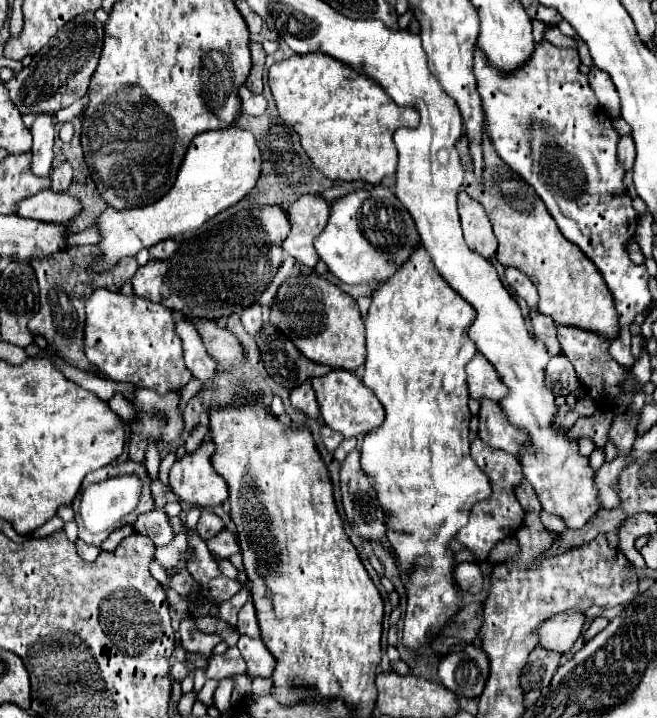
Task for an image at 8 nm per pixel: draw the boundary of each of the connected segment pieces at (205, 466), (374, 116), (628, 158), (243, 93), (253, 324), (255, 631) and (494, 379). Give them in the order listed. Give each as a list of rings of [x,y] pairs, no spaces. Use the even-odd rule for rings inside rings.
[[[200,443],[192,453],[186,453],[182,459],[178,459],[172,469],[170,469],[170,477],[168,483],[172,487],[172,491],[182,499],[188,501],[192,505],[218,505],[224,503],[228,497],[228,487],[226,481],[214,471],[210,459],[212,459],[212,451],[216,451],[214,443]]]
[[[324,53],[294,55],[286,61],[274,63],[268,71],[268,85],[276,101],[278,117],[286,125],[292,125],[292,129],[300,135],[302,149],[312,165],[330,181],[364,181],[372,187],[380,185],[384,177],[396,173],[398,153],[392,133],[398,127],[416,127],[420,121],[416,109],[398,107],[374,79],[354,71],[348,65],[342,65]]]
[[[622,135],[620,141],[618,141],[618,161],[620,161],[620,165],[622,165],[626,171],[632,169],[632,165],[634,165],[634,155],[636,155],[636,151],[634,151],[634,141],[632,141],[632,137],[630,137],[630,135]]]
[[[240,87],[238,97],[242,101],[244,115],[262,115],[266,111],[266,99],[262,95],[254,95],[246,87]]]
[[[252,303],[252,307],[248,307],[248,309],[242,311],[240,319],[242,319],[242,325],[246,327],[246,331],[252,337],[256,337],[258,329],[262,327],[262,305],[260,303]]]
[[[252,599],[240,609],[236,629],[238,629],[240,635],[260,637],[260,627],[258,627],[258,621],[256,621],[256,611],[254,611],[254,603],[252,603]]]
[[[476,353],[476,357],[472,357],[472,361],[466,365],[466,375],[468,375],[468,389],[474,399],[488,397],[492,401],[498,401],[508,391],[502,385],[496,369],[480,353]]]

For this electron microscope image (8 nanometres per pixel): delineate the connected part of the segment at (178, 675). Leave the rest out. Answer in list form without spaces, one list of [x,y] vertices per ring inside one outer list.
[[[176,661],[176,663],[172,663],[172,667],[170,667],[170,677],[174,679],[174,681],[182,681],[186,675],[188,675],[188,663],[186,661]]]

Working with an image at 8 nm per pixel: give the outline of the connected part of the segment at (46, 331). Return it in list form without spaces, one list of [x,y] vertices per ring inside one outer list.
[[[74,245],[66,251],[54,253],[44,259],[30,259],[30,263],[36,271],[36,277],[38,277],[38,285],[40,285],[40,309],[30,319],[28,329],[32,335],[42,335],[54,349],[58,349],[58,353],[64,359],[70,359],[72,363],[76,363],[76,367],[86,369],[86,371],[94,371],[96,367],[88,363],[88,359],[84,357],[84,351],[82,351],[84,349],[84,343],[82,343],[84,301],[90,297],[92,291],[96,291],[100,287],[104,287],[108,291],[120,291],[124,281],[132,279],[138,269],[136,257],[126,257],[124,261],[118,261],[112,269],[108,269],[108,273],[92,273],[92,269],[88,269],[88,265],[92,265],[92,261],[96,261],[94,257],[96,257],[96,247]]]

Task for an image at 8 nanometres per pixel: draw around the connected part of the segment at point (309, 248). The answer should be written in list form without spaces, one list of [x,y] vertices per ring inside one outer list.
[[[302,195],[296,203],[288,205],[286,217],[290,221],[290,235],[286,237],[282,249],[304,267],[314,267],[318,255],[314,251],[314,237],[322,233],[328,221],[328,203],[318,195]]]

